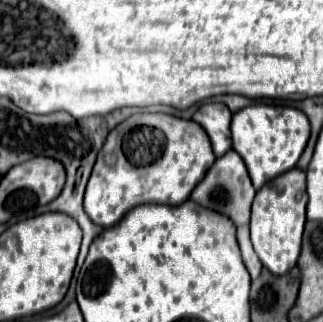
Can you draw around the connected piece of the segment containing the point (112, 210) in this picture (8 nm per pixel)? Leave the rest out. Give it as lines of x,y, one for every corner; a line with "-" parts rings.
165,113
131,115
109,133
99,151
85,191
85,213
99,227
113,227
127,211
143,203
181,205
213,161
209,137
195,121

